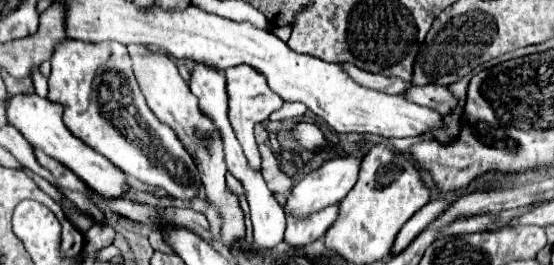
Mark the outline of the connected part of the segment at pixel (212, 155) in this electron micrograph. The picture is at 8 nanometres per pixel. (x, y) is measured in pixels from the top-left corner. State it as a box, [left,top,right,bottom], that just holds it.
[128,45,246,247]

